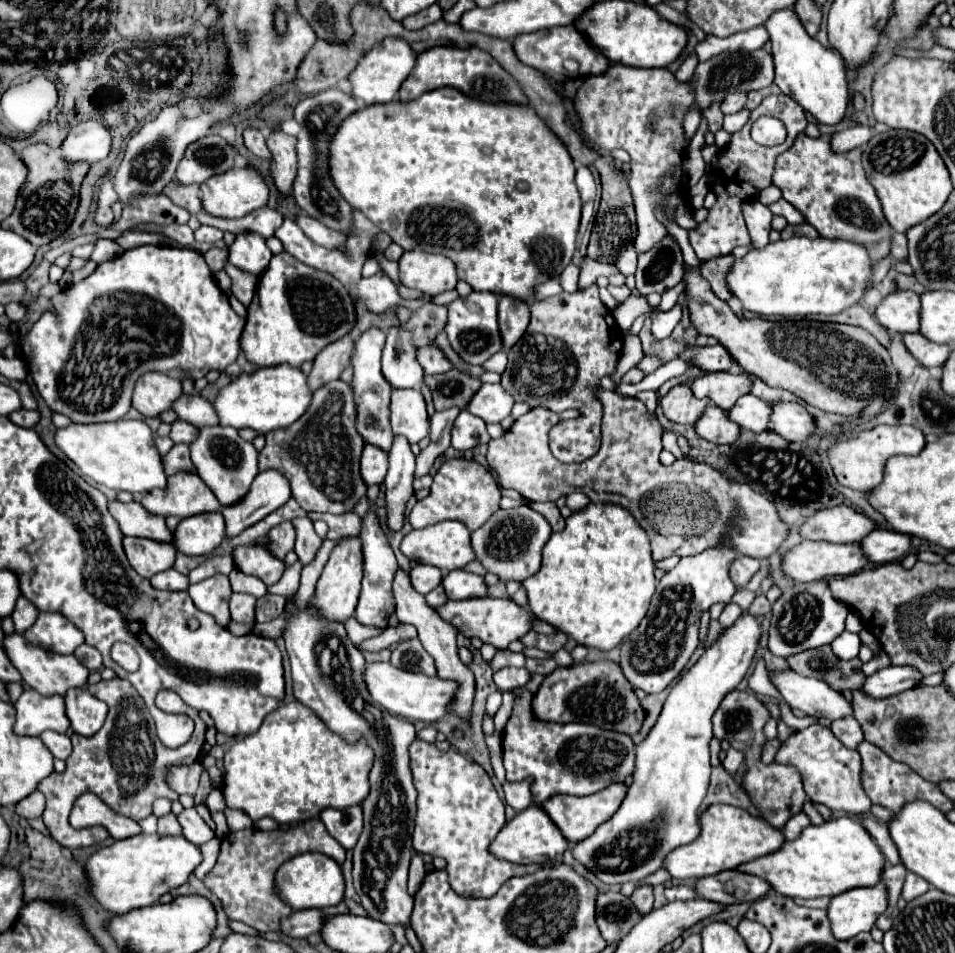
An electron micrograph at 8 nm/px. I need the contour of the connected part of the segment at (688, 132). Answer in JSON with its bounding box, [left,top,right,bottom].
[684,108,701,147]

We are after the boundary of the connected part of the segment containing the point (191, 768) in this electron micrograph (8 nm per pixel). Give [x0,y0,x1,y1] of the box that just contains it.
[168,762,204,796]

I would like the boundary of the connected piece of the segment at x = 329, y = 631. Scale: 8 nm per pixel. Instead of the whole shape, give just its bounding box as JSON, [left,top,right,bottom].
[282,604,416,926]

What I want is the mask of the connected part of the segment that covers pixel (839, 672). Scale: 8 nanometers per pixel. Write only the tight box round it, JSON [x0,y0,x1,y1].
[788,646,864,692]

